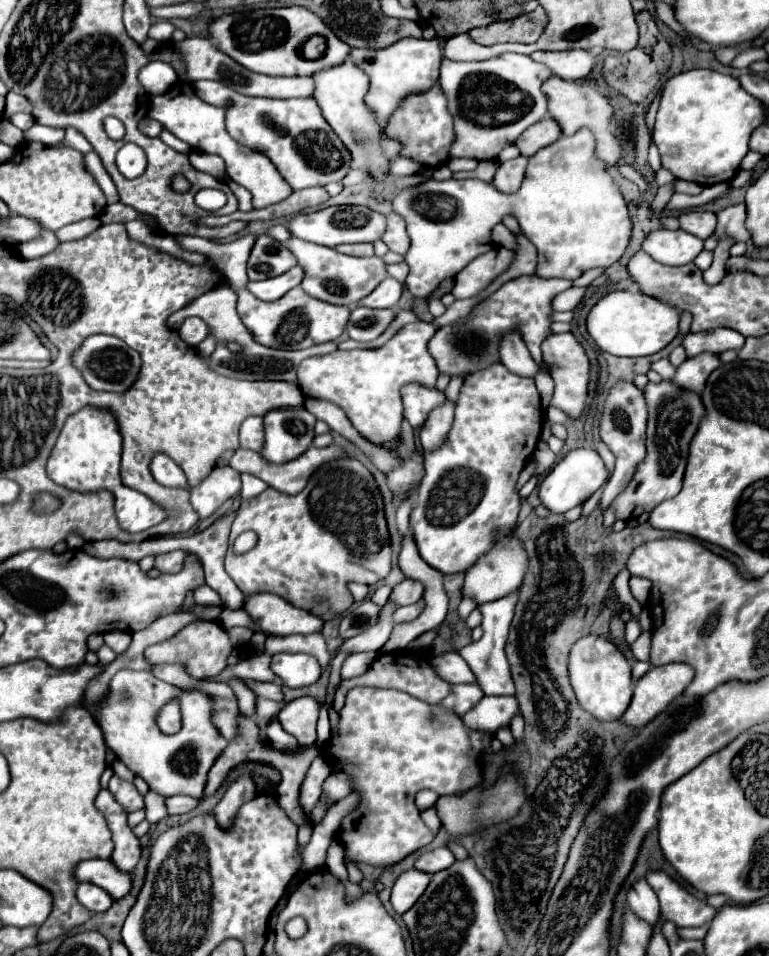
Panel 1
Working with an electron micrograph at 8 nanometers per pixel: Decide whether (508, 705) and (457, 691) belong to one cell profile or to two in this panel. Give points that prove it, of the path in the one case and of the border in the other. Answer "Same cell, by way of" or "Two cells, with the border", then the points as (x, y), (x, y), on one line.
Two cells, with the border (462, 719), (466, 712), (469, 712), (472, 708), (474, 708), (476, 704), (478, 704), (478, 702), (484, 700), (484, 698)

